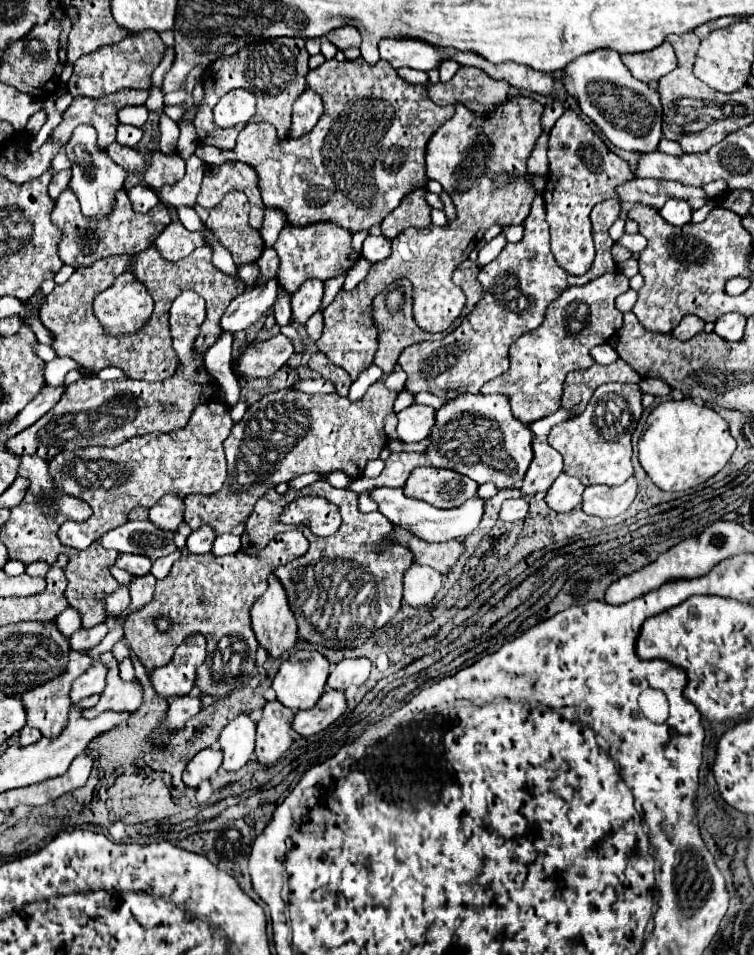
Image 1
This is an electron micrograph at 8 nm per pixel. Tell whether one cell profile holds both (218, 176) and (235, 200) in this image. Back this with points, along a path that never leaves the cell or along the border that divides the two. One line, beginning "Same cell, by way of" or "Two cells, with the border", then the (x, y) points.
Two cells, with the border (208, 209), (216, 207), (230, 191), (242, 191), (242, 193), (246, 194), (251, 207), (249, 212), (250, 224)

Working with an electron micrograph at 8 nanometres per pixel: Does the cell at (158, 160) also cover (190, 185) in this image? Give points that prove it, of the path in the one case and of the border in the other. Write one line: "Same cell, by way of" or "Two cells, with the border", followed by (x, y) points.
Two cells, with the border (158, 193), (162, 187), (173, 185), (183, 179), (187, 169), (185, 162)

